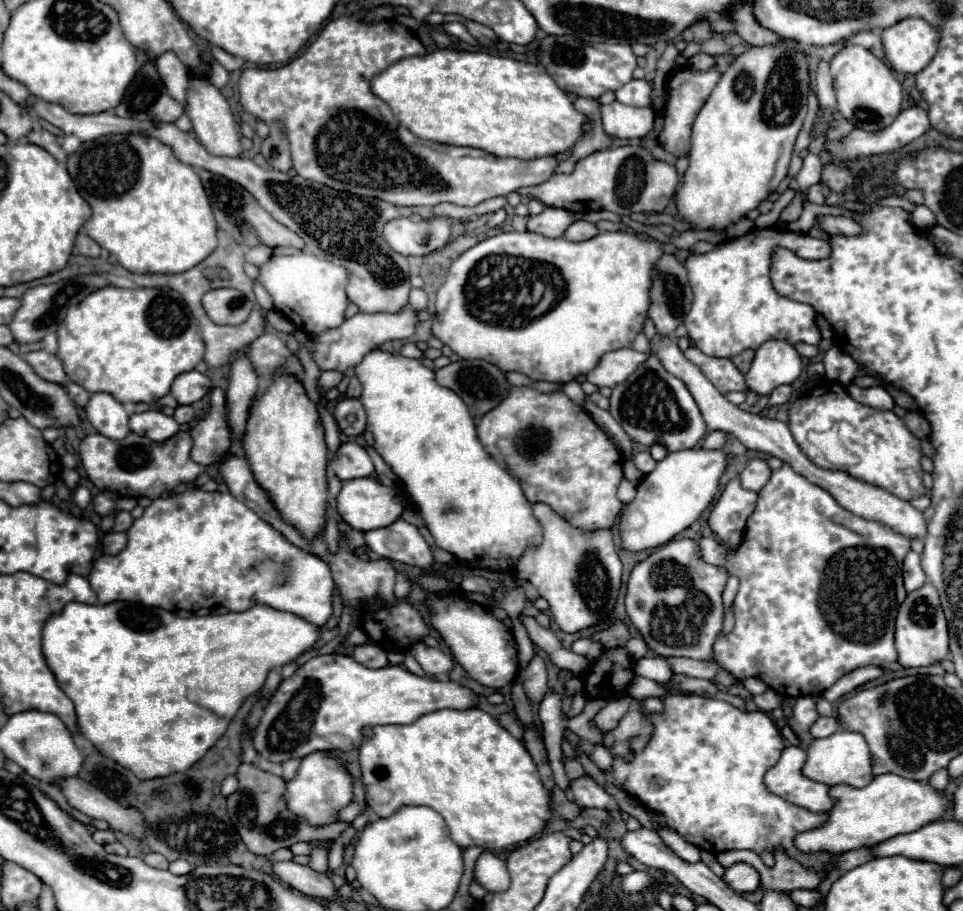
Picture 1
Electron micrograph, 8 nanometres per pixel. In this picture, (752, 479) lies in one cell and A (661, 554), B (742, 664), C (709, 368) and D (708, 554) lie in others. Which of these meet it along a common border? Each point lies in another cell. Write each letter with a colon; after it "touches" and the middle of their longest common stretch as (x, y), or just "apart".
A: apart
B: touches (766, 483)
C: apart
D: apart

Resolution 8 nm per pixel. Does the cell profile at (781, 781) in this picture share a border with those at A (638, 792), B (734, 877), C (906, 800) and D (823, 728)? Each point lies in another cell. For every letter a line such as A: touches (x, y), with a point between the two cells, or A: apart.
A: touches (780, 795)
B: apart
C: touches (831, 797)
D: apart

